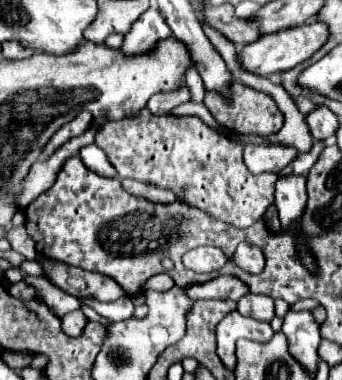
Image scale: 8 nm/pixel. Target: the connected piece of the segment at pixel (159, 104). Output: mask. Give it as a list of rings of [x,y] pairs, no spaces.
[[[181,87],[179,91],[173,91],[173,93],[157,93],[157,95],[153,95],[151,99],[149,99],[149,103],[147,103],[147,109],[151,111],[151,113],[155,113],[155,115],[169,115],[171,113],[171,109],[173,107],[177,107],[179,103],[187,103],[191,99],[191,95],[189,95],[189,91],[187,91],[187,87]]]

